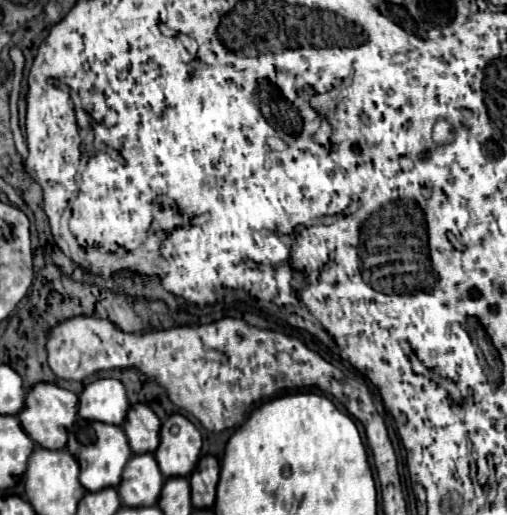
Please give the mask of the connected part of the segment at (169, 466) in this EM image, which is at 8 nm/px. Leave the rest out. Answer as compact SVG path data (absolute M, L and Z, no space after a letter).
M181 414L169 416L159 434L159 448L155 450L155 458L165 478L191 474L199 460L203 440L201 432L193 422L189 422Z

